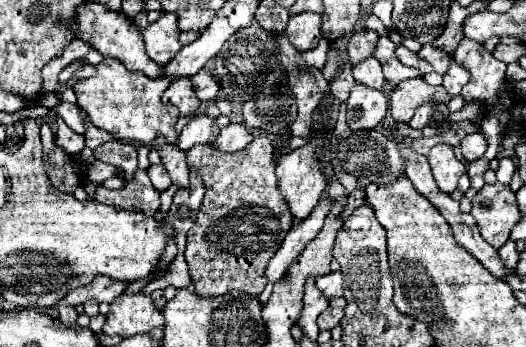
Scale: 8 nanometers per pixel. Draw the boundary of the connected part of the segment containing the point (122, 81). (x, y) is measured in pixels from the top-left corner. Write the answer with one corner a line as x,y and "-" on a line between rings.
104,57
96,65
94,75
80,79
72,85
72,89
78,95
78,107
88,113
96,127
112,133
120,141
148,145
154,143
158,135
162,135
168,143
178,143
178,135
174,131
178,111
162,103
162,93
170,83
167,78
148,79
144,73
132,73
118,59

